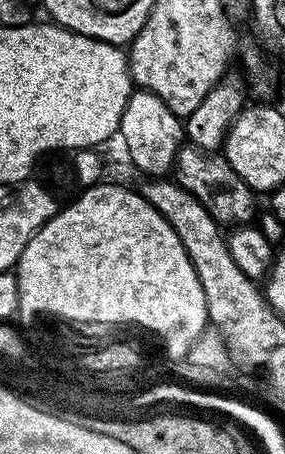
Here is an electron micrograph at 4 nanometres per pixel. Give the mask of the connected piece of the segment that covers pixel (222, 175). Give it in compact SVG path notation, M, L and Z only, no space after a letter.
M193 146L183 147L175 160L174 179L204 205L219 226L230 223L234 226L246 226L255 219L256 193L248 186L248 182L244 182L244 178L240 178L240 174L236 174L236 170L232 170L225 155L203 152Z

